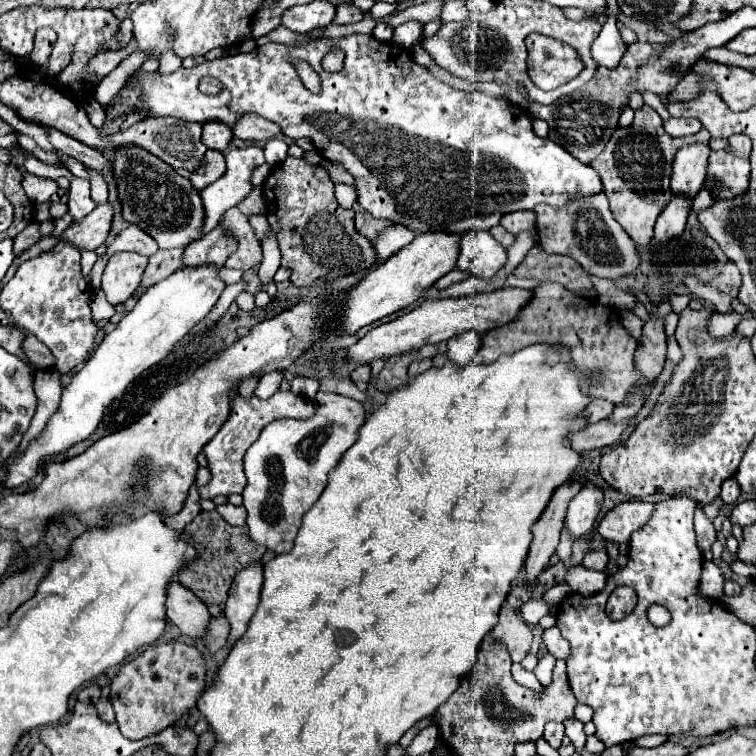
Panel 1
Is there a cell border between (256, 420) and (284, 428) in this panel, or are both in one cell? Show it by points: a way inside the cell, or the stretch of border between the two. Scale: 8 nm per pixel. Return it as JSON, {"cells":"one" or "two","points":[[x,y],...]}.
{"cells":"two","points":[[242,495],[247,484],[243,459],[246,455],[246,450],[257,440],[262,428],[280,418],[308,419],[310,416],[315,415],[312,401]]}

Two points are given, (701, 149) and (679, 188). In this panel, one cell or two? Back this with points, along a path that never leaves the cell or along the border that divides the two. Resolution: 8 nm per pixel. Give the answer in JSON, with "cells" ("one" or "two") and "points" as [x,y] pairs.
{"cells":"one","points":[[680,166]]}

